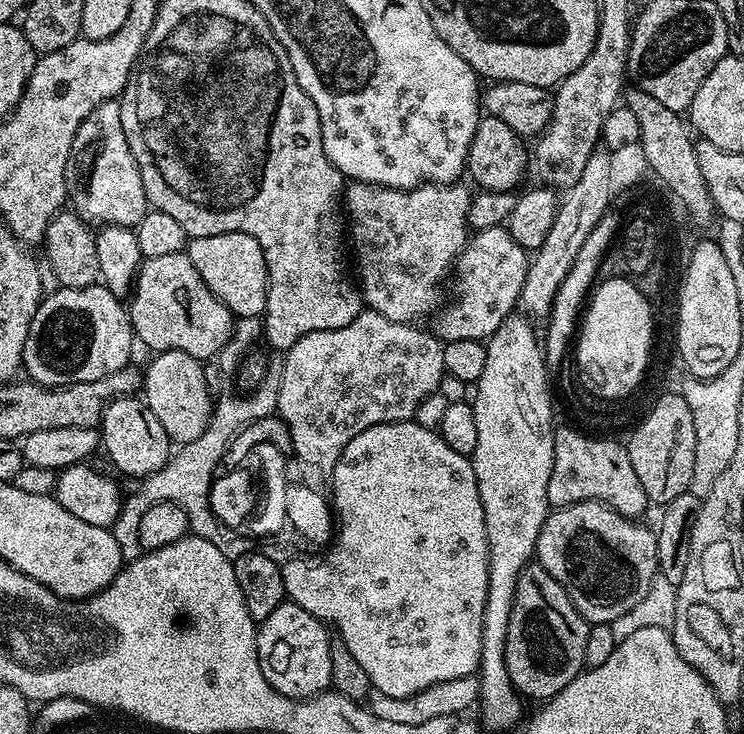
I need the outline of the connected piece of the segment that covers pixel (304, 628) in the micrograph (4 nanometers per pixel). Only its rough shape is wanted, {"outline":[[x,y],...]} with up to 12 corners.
{"outline":[[285,602],[259,621],[258,662],[286,698],[329,691],[330,632]]}

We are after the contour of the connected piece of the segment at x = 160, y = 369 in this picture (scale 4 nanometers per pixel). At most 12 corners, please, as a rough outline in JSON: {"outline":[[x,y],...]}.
{"outline":[[173,348],[142,374],[144,403],[173,445],[214,411],[204,364]]}

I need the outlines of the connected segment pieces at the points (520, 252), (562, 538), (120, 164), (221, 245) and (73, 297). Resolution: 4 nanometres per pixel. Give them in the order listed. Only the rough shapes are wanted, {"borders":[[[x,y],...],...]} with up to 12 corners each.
{"borders":[[[501,226],[456,257],[435,335],[487,341],[517,309],[529,253]],[[599,500],[549,511],[535,559],[589,625],[642,602],[655,531]],[[119,99],[80,123],[68,200],[92,226],[150,211]],[[194,236],[186,251],[233,317],[263,317],[258,238]],[[103,283],[43,297],[23,371],[44,388],[129,367],[132,319]]]}

